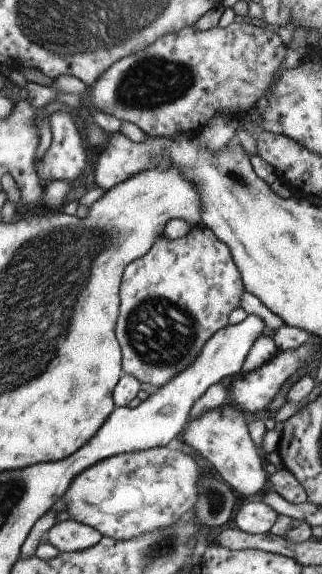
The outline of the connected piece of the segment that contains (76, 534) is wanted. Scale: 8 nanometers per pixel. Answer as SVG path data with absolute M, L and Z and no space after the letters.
M66 519L56 522L46 531L44 542L59 552L76 552L96 545L102 536L89 525Z

